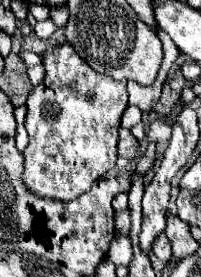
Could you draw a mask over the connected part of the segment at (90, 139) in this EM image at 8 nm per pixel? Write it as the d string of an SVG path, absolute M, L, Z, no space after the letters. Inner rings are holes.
M67 42L45 50L41 64L45 78L27 96L25 128L29 146L23 152L23 180L39 196L73 200L115 166L117 132L121 114L127 108L127 90L125 82L91 70Z

